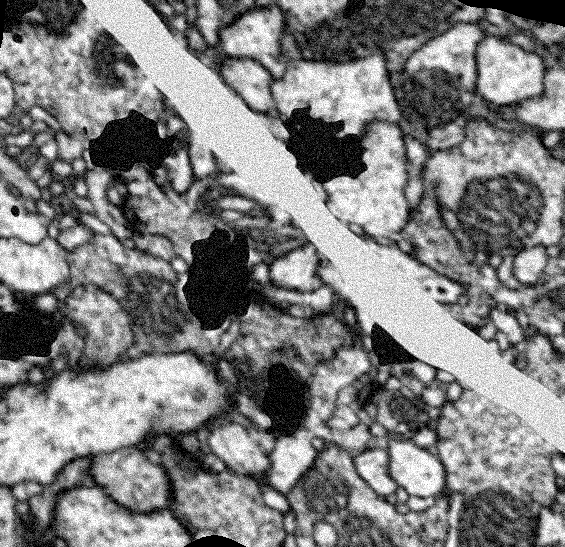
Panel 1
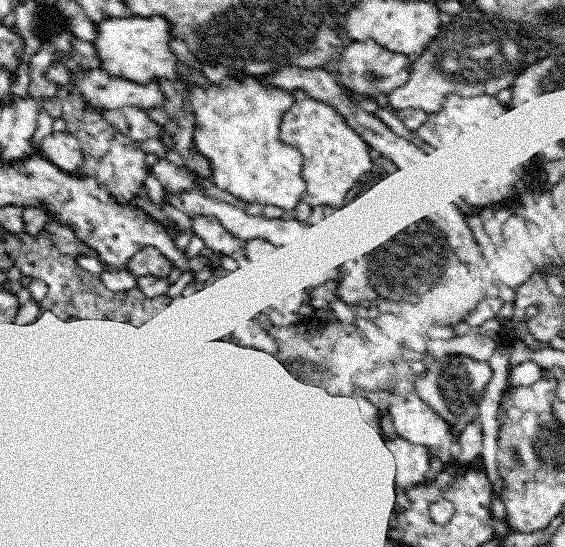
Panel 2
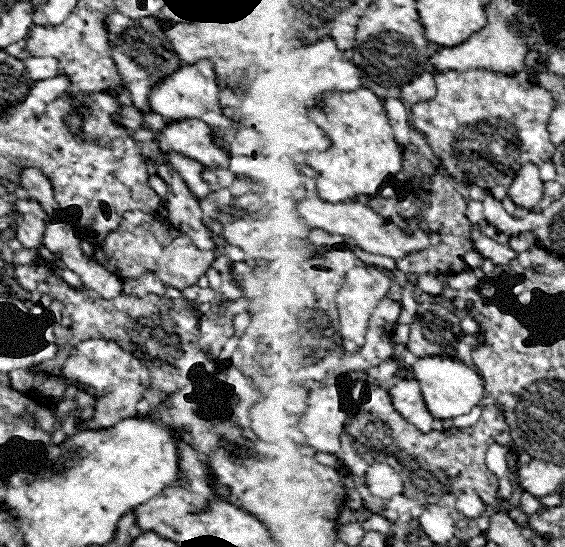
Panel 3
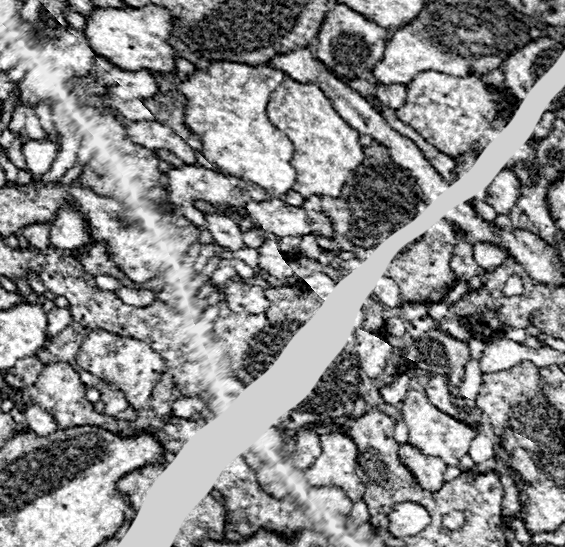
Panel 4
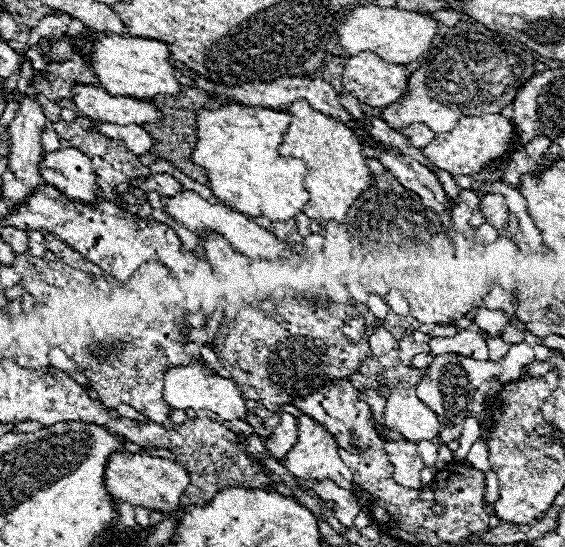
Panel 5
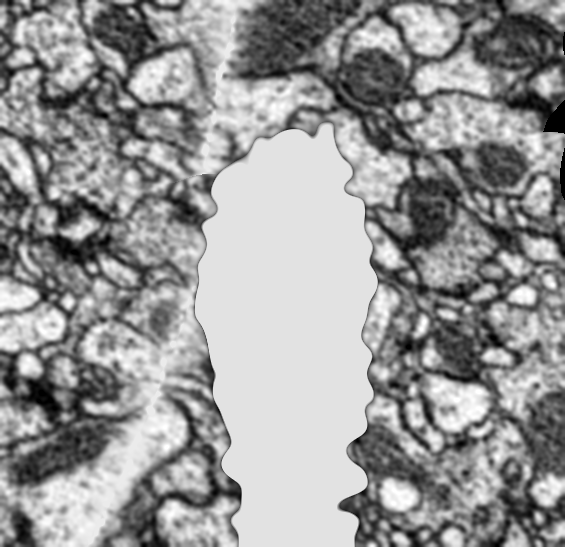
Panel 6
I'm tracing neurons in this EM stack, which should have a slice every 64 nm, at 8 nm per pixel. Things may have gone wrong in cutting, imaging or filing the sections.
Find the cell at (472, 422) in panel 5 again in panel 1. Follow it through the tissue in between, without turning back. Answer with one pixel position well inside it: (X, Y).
(415, 504)

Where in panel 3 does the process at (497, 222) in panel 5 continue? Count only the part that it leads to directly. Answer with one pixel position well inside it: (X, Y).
(527, 190)

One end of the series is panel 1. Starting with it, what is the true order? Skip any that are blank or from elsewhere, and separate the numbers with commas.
1, 3, 6, 4, 2, 5

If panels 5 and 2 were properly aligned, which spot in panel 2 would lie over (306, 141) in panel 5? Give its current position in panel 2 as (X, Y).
(302, 130)

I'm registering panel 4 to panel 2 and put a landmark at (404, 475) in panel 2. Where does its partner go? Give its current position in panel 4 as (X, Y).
(417, 490)

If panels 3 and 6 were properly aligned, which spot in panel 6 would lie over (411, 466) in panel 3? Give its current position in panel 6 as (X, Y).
(425, 479)

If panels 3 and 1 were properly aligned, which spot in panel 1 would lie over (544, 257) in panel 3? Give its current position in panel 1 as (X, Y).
(558, 347)

